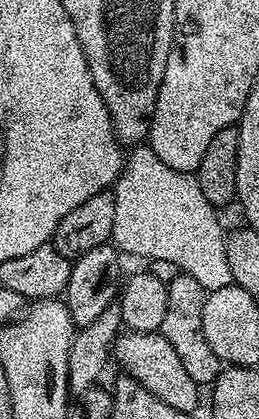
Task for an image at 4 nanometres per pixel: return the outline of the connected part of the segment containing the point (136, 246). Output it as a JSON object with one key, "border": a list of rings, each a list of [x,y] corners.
{"border":[[[141,143],[127,154],[124,169],[114,186],[114,227],[112,228],[111,244],[115,245],[121,254],[129,253],[132,257],[146,257],[149,262],[156,259],[166,259],[176,263],[181,273],[189,273],[202,287],[209,291],[221,289],[233,284],[228,258],[228,242],[226,229],[220,226],[216,218],[217,206],[212,205],[202,195],[202,187],[195,175],[179,173],[174,167],[166,167],[158,155],[146,143]]]}

